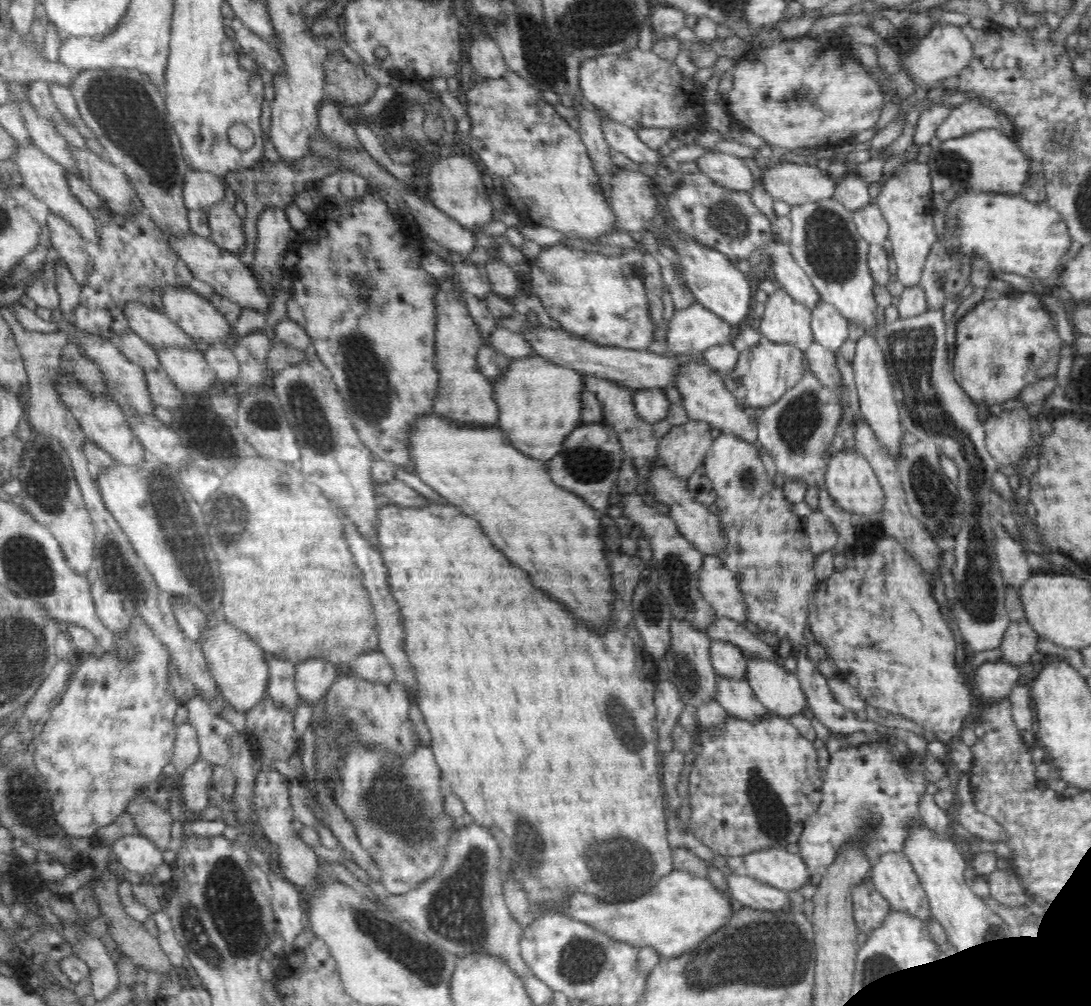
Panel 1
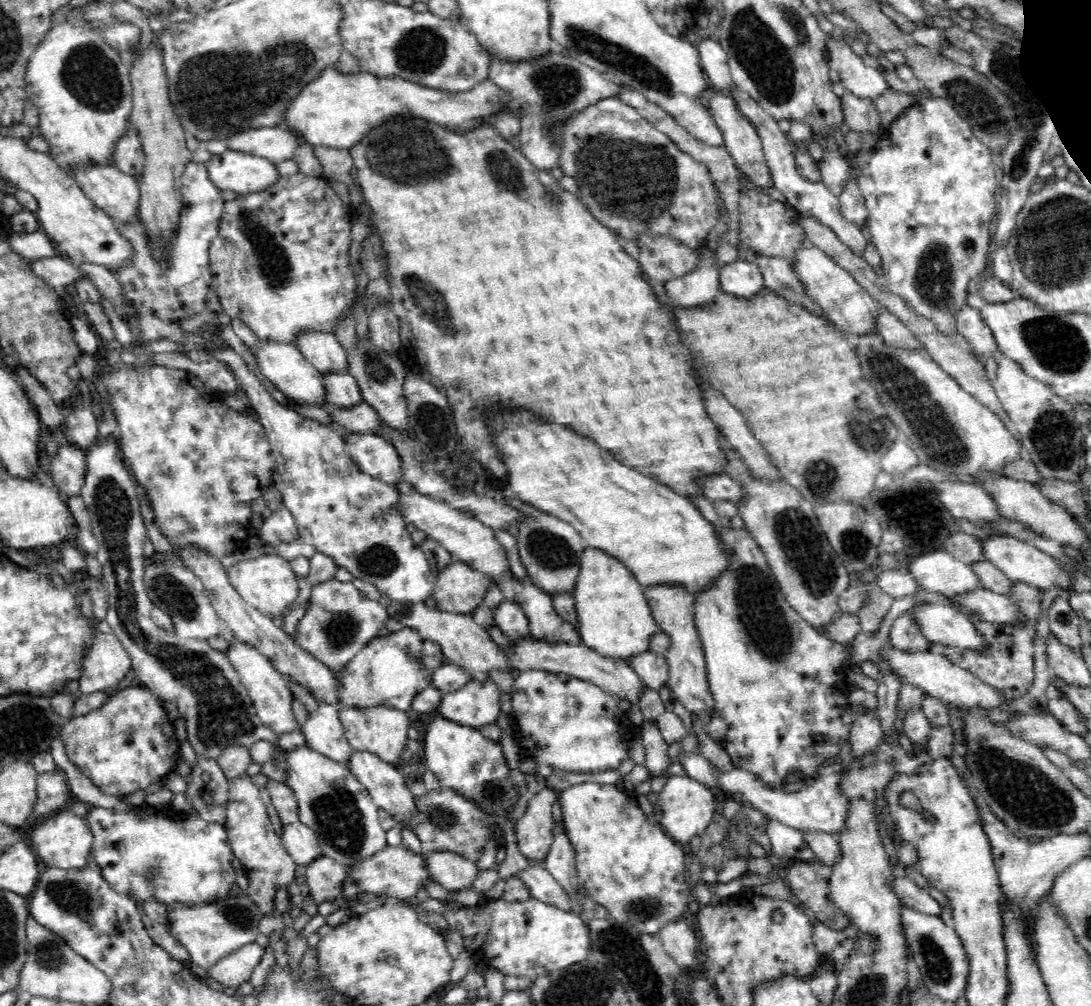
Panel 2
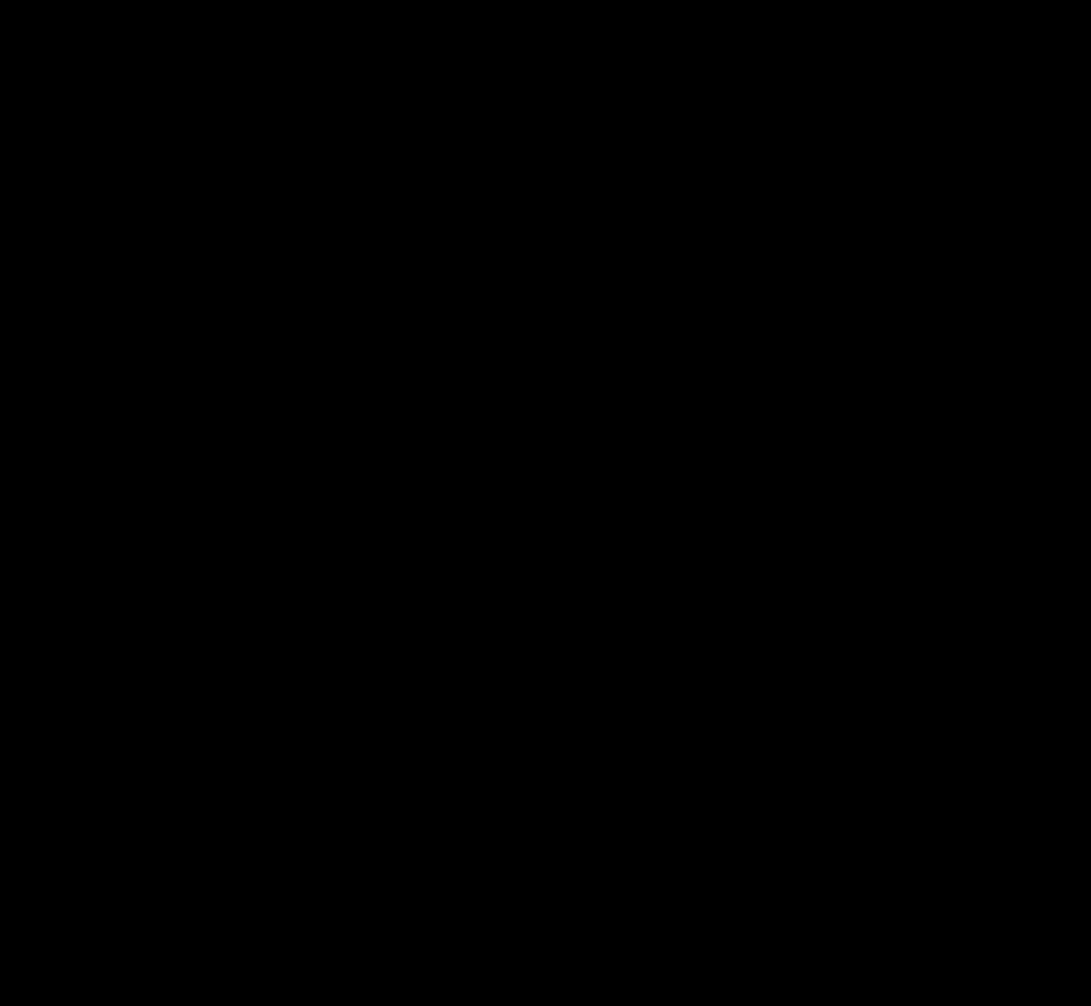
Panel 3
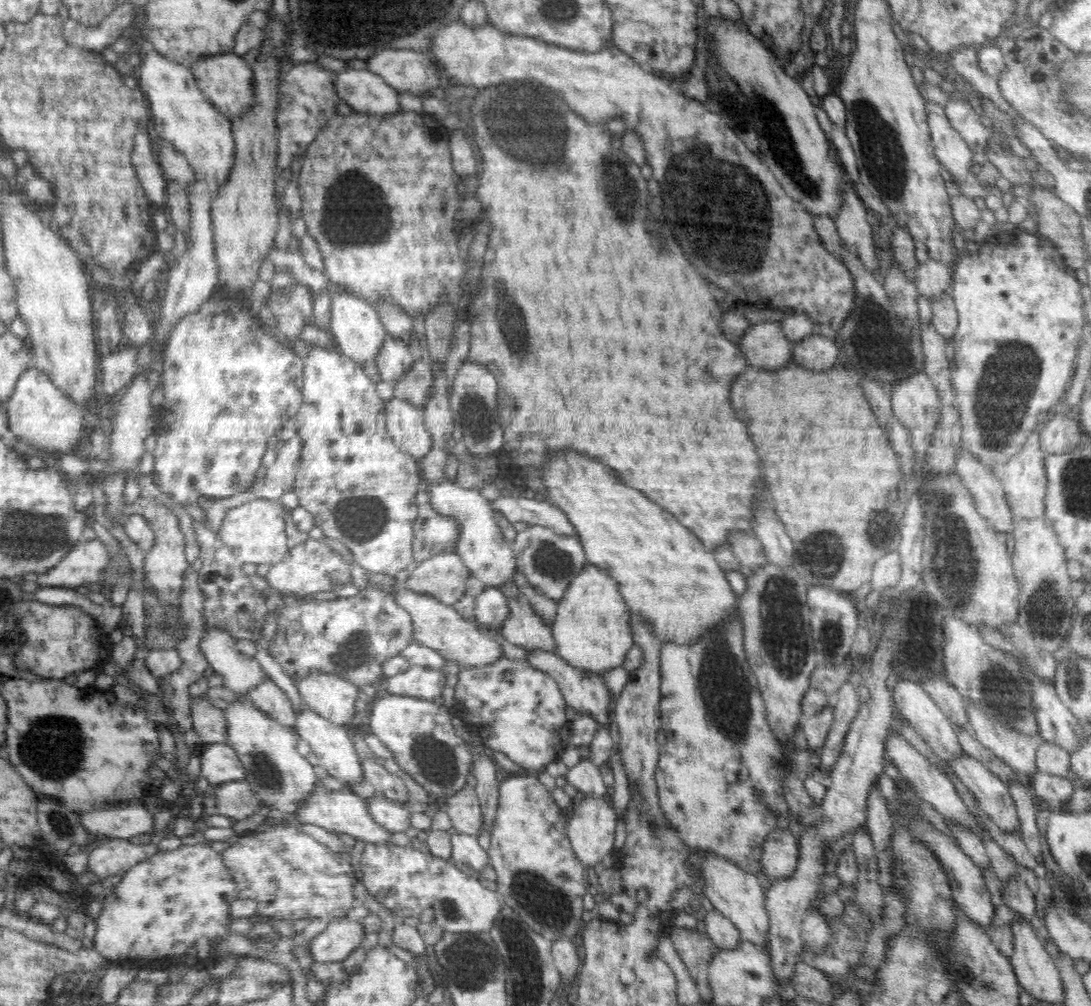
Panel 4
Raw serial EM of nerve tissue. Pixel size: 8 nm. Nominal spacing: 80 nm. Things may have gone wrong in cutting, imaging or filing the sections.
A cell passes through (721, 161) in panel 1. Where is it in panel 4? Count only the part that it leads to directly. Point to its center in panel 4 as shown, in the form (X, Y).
(391, 815)

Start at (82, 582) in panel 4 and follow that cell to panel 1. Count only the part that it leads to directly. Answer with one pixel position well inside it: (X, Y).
(1007, 437)

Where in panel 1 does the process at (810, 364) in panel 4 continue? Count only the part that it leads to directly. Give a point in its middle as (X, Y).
(314, 678)

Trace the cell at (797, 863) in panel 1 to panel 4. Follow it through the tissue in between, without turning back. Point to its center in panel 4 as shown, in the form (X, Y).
(364, 91)

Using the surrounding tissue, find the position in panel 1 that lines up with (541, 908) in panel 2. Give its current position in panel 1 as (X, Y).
(622, 118)

